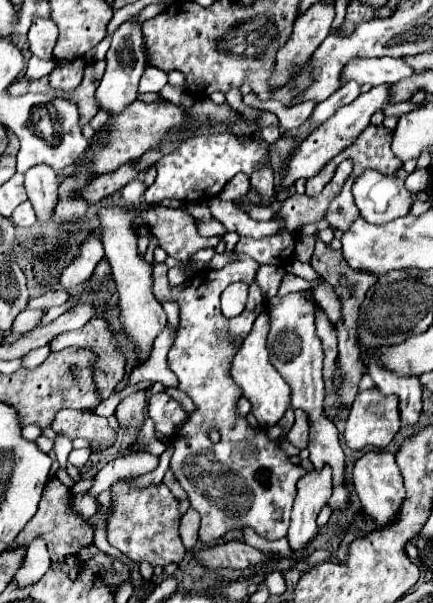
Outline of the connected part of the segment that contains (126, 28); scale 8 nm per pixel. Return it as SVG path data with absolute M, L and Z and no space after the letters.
M134 19L122 23L112 37L112 45L108 49L106 55L106 73L100 81L96 99L100 103L100 109L108 111L110 117L122 113L122 109L126 109L132 101L136 101L136 93L138 93L138 81L144 73L144 53L142 53L142 25L136 23Z

